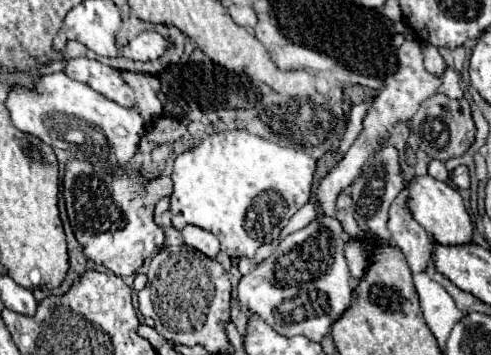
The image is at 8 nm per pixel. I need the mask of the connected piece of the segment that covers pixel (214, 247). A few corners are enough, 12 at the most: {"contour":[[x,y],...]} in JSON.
{"contour":[[195,225],[179,233],[187,247],[215,259],[219,241],[213,233]]}

